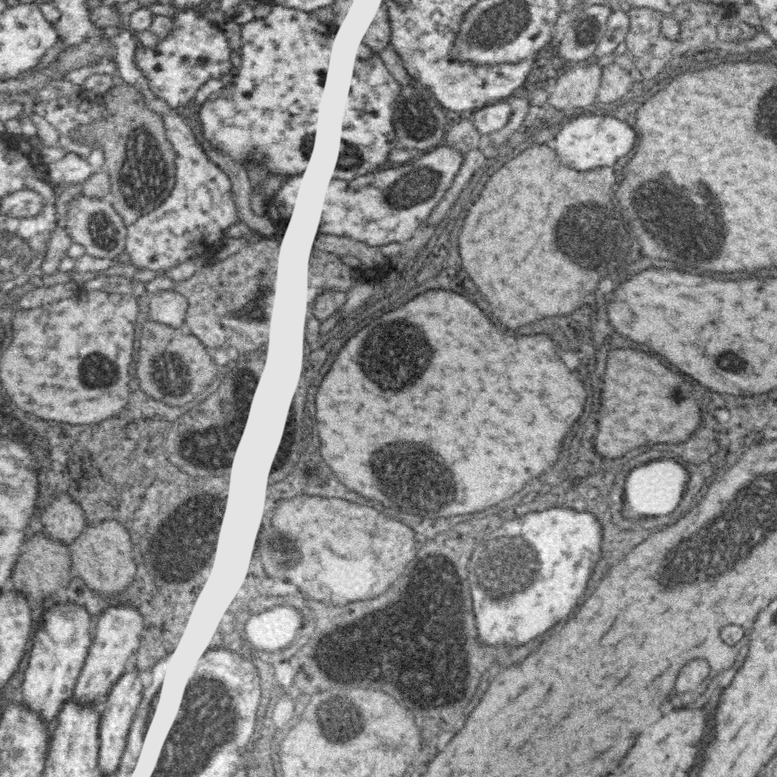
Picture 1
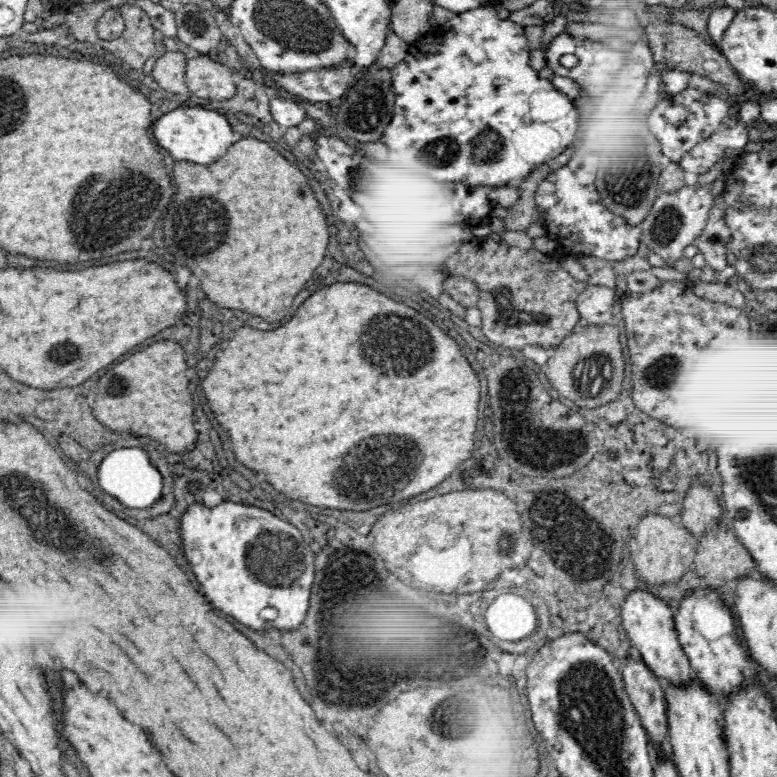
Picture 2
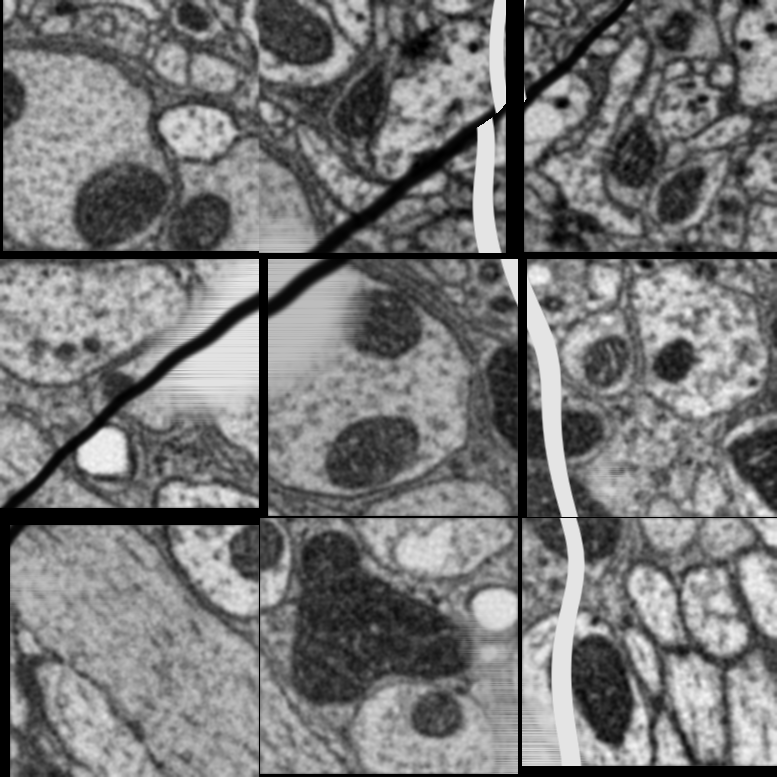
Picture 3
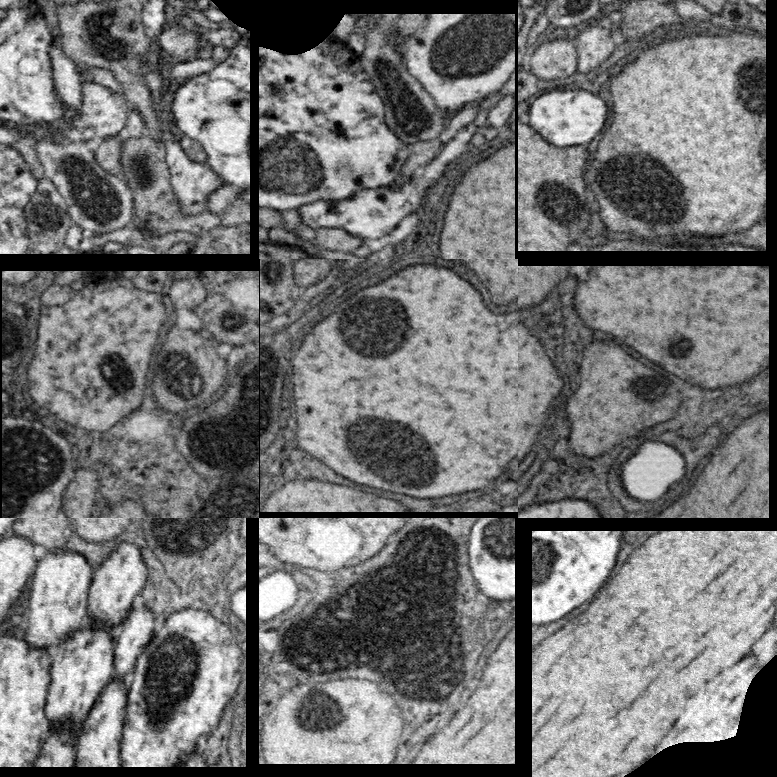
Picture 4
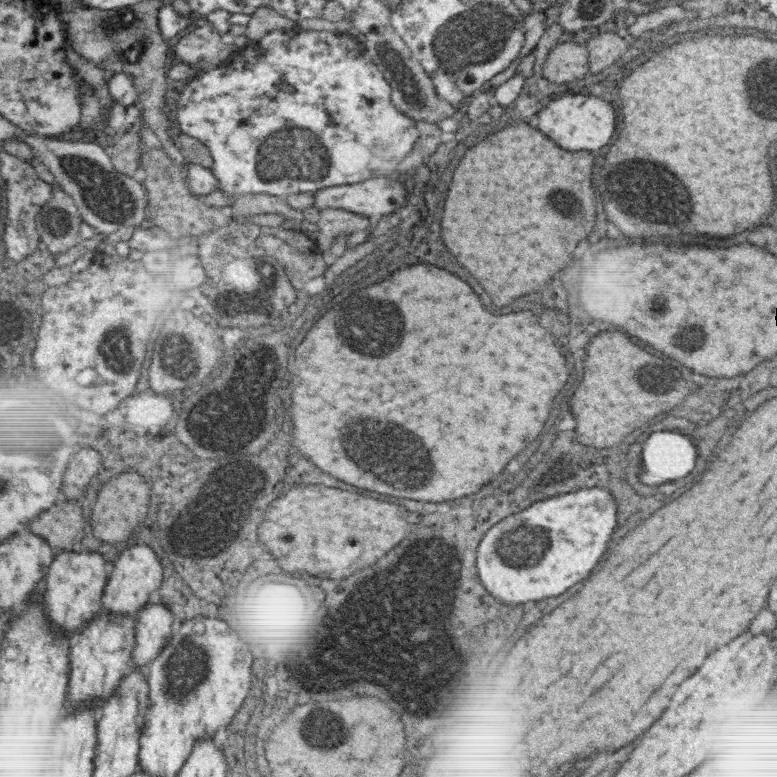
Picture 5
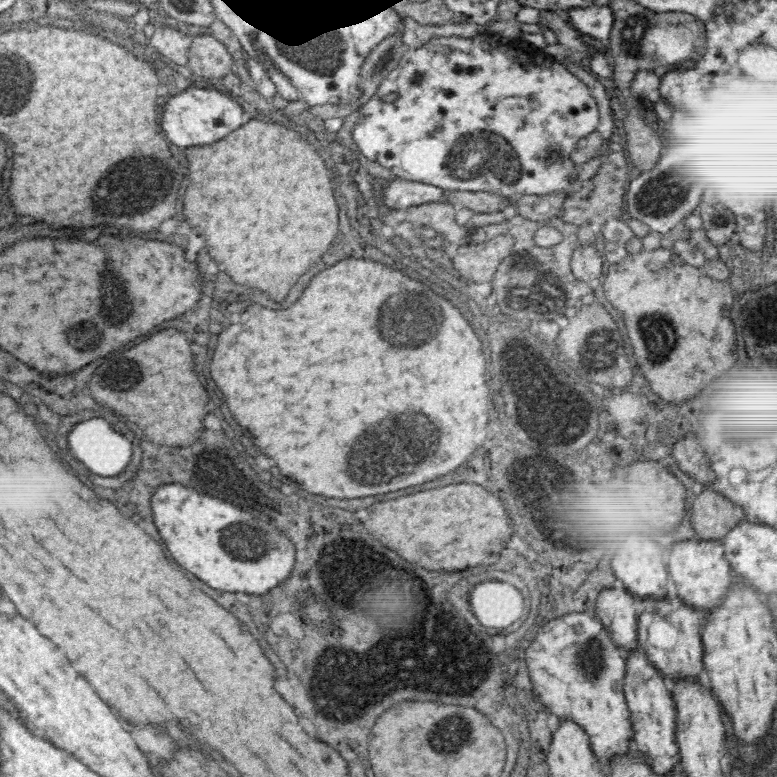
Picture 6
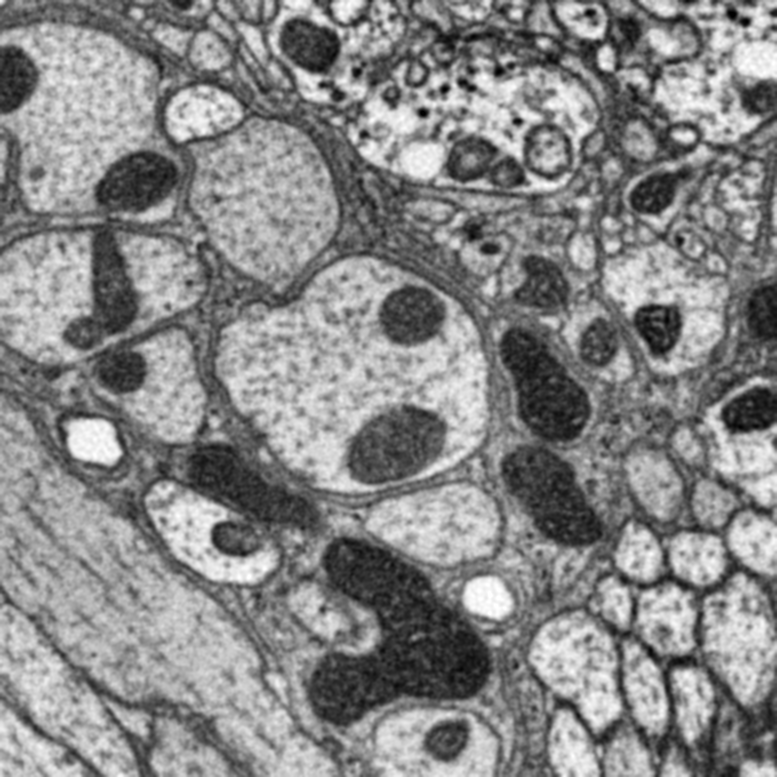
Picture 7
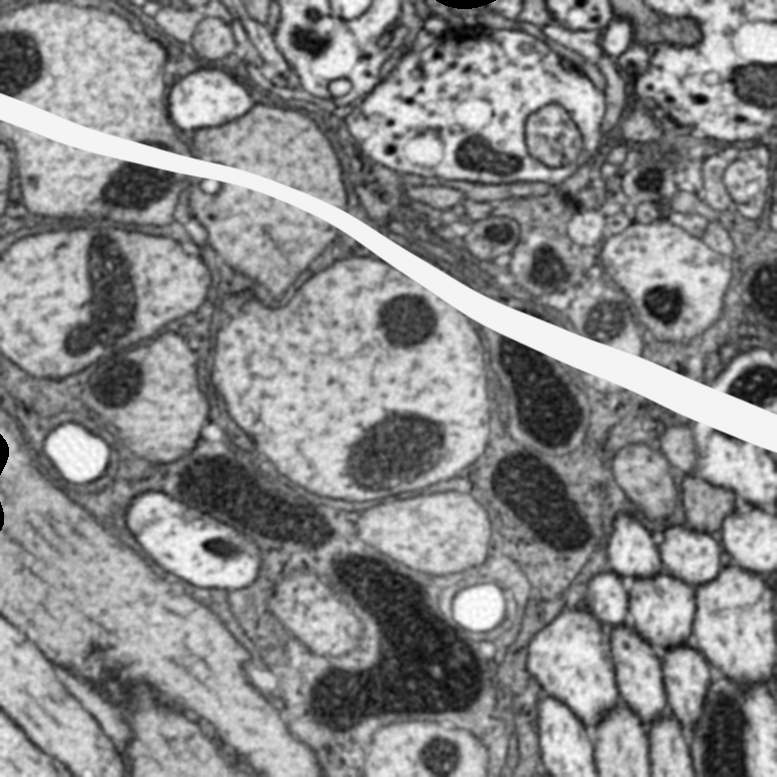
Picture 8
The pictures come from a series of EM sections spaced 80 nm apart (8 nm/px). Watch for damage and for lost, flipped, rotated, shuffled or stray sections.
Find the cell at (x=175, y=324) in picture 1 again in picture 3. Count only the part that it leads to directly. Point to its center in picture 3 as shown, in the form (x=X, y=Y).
(x=604, y=282)

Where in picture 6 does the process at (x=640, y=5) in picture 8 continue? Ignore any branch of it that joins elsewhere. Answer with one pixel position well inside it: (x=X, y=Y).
(x=642, y=40)

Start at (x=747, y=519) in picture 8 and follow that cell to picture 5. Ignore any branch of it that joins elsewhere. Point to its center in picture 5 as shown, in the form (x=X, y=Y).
(x=8, y=573)

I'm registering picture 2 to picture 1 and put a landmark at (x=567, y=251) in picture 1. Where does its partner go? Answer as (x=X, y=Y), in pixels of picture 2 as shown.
(x=218, y=248)

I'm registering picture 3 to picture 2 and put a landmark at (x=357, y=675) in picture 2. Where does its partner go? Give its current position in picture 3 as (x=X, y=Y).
(x=338, y=667)

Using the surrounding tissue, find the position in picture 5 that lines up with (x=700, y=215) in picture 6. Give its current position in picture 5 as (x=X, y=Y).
(x=76, y=215)

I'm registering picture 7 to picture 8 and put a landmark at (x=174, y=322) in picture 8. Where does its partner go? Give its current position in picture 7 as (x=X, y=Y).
(x=177, y=314)

